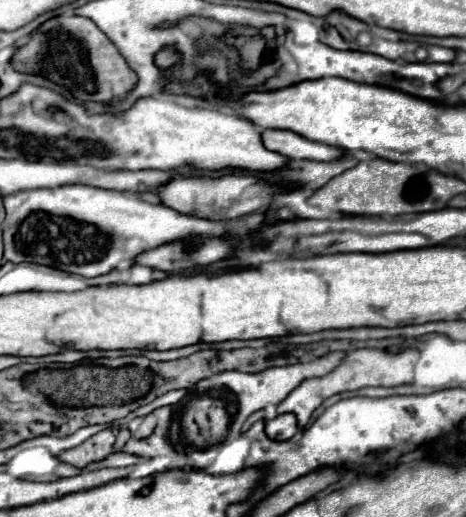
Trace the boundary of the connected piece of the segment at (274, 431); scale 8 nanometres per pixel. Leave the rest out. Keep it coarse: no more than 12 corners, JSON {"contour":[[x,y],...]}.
{"contour":[[284,413],[266,423],[270,439],[288,441],[298,433],[294,413]]}

